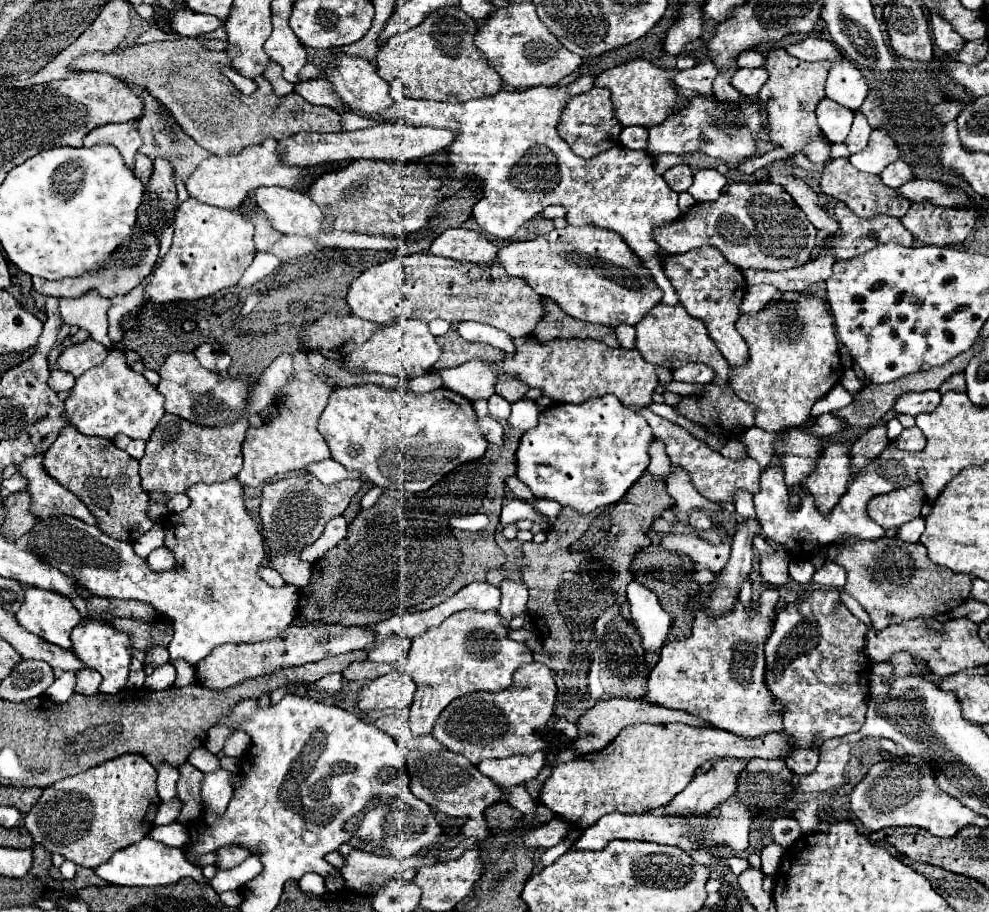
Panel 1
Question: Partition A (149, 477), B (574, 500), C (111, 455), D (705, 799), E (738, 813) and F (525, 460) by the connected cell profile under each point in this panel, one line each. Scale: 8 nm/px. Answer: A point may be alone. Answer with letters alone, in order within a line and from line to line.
A
B F
C
D
E

